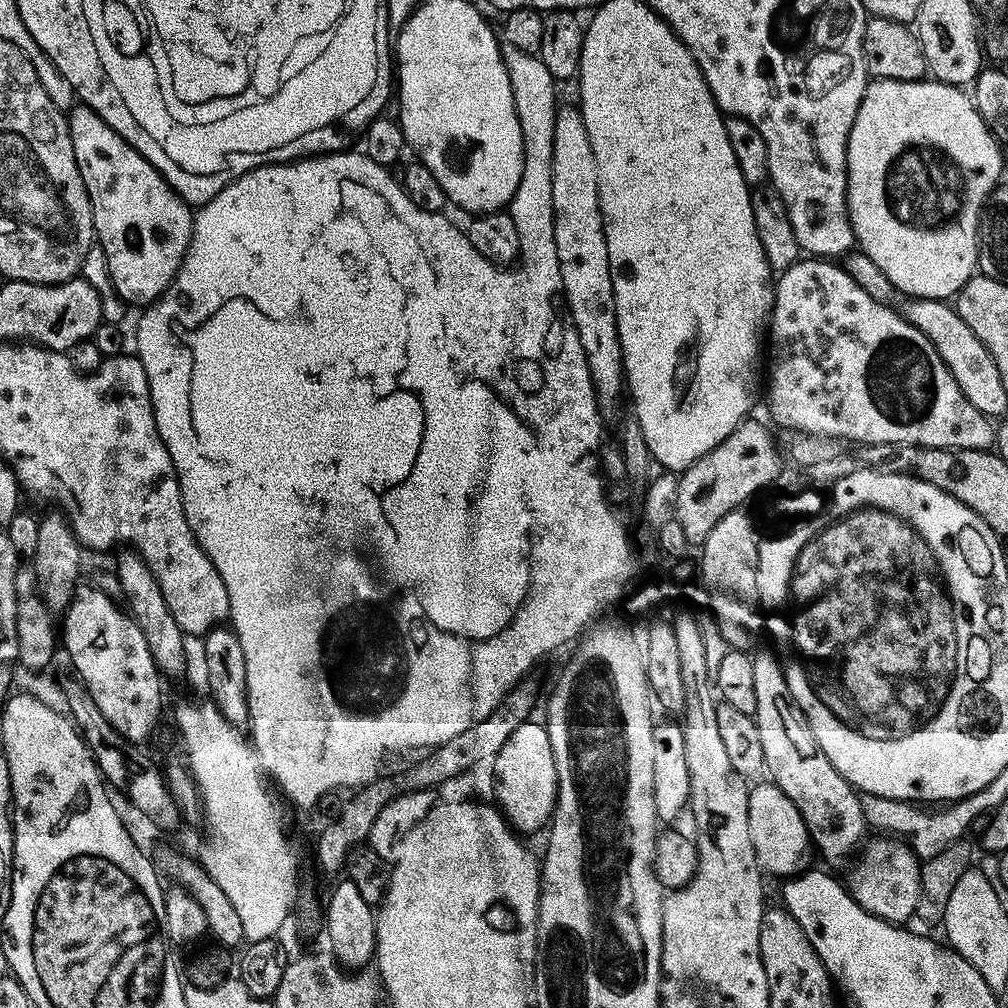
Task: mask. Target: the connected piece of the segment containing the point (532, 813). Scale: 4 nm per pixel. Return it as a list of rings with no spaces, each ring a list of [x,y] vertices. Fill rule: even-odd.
[[[543,723],[518,726],[498,750],[494,771],[499,807],[517,833],[536,832],[551,821],[556,808],[556,766],[550,750],[548,729]],[[544,824],[544,825],[543,825]]]

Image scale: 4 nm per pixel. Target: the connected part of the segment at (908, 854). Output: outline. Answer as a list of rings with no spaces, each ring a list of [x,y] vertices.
[[[895,838],[876,839],[880,840],[869,839],[863,845],[859,853],[860,861],[848,872],[846,887],[858,902],[858,906],[862,906],[862,910],[889,920],[891,924],[903,925],[908,922],[904,920],[912,920],[916,915],[916,904],[920,900],[922,864],[904,841]]]

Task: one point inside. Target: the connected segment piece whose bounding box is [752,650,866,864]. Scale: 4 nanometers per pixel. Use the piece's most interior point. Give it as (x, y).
(830, 806)

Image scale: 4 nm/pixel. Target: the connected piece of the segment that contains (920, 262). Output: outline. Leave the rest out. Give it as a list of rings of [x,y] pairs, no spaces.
[[[931,78],[910,82],[873,79],[869,83],[858,106],[858,114],[854,118],[854,126],[848,139],[848,213],[859,251],[870,254],[878,270],[882,270],[882,274],[886,274],[886,278],[890,278],[892,285],[899,292],[903,292],[905,297],[947,301],[955,297],[977,271],[982,217],[985,215],[992,192],[1001,183],[1000,175],[1004,172],[1004,156],[1000,151],[1000,141],[993,136],[986,122],[982,122],[982,114],[978,114],[976,103],[963,87],[941,84],[940,81]]]

